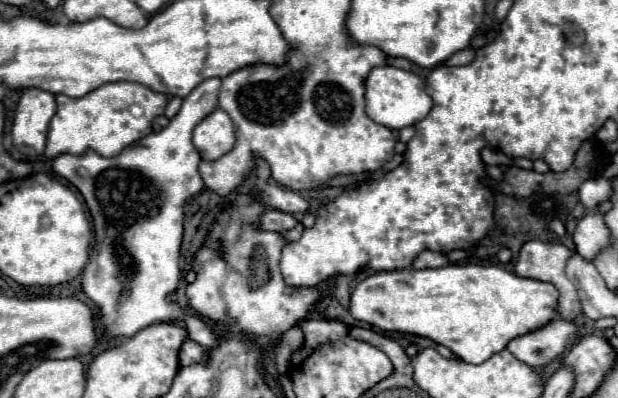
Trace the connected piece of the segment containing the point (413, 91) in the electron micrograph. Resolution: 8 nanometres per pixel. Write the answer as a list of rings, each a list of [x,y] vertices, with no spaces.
[[[377,66],[369,72],[365,80],[365,112],[367,116],[391,130],[401,130],[405,126],[413,126],[421,118],[425,118],[431,110],[433,102],[425,94],[425,82],[407,70],[393,66]]]

